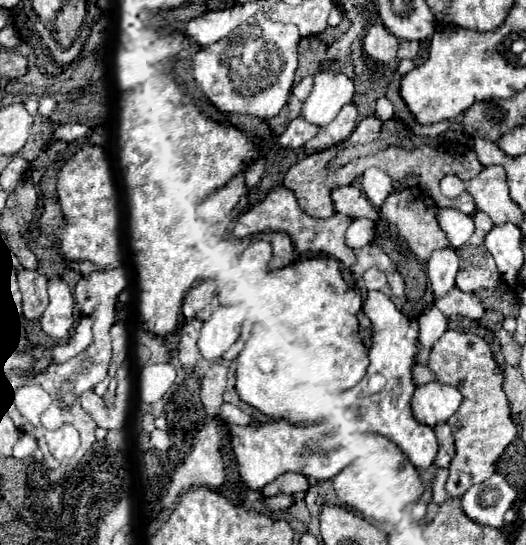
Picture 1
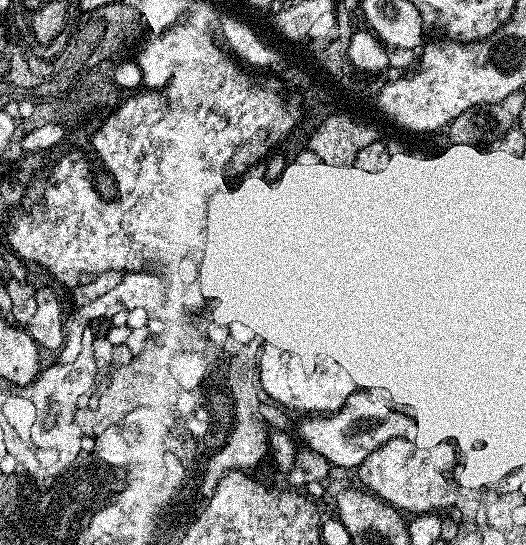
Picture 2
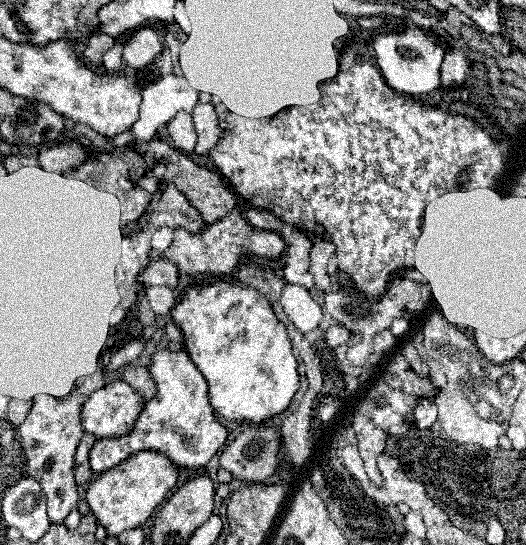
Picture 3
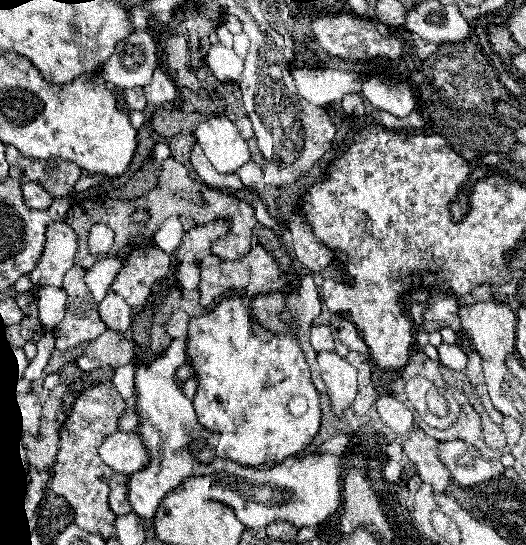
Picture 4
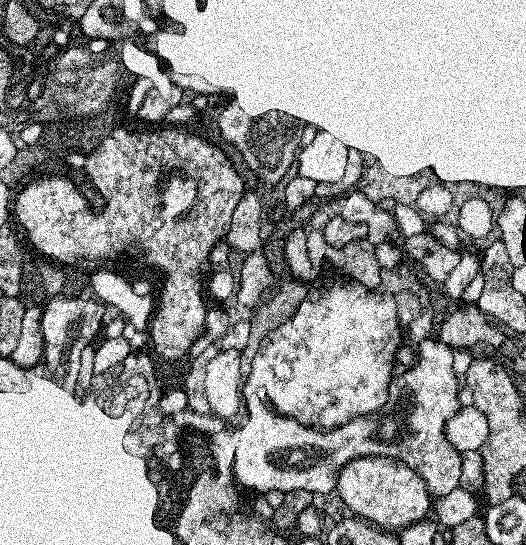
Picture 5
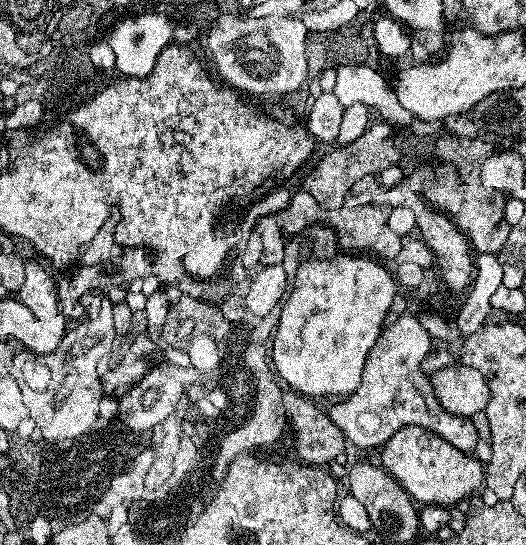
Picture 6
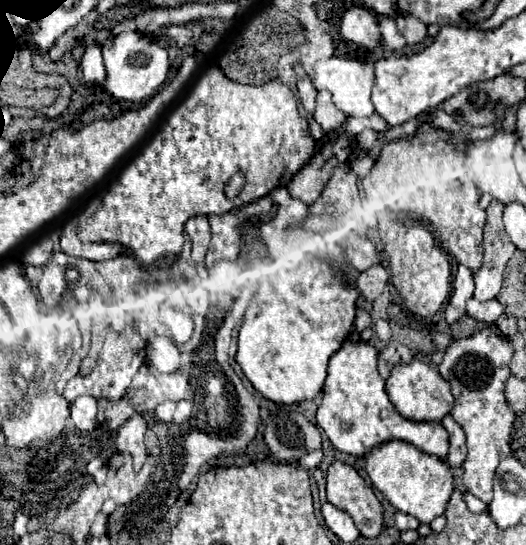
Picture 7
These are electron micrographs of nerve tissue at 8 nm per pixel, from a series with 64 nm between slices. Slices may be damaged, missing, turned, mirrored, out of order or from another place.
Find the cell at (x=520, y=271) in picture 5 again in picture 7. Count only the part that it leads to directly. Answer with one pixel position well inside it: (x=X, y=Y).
(x=517, y=218)

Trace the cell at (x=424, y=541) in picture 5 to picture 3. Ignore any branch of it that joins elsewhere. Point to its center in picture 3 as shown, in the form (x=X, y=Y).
(x=132, y=538)

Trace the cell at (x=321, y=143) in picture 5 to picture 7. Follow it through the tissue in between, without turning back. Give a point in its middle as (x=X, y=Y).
(x=350, y=80)

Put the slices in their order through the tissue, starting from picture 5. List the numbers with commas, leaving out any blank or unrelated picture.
5, 4, 1, 2, 6, 3, 7

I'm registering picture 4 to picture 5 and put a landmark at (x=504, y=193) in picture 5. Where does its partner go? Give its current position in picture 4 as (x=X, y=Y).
(x=69, y=220)

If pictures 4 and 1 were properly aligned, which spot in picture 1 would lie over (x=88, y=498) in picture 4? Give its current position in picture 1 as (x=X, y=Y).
(x=478, y=447)

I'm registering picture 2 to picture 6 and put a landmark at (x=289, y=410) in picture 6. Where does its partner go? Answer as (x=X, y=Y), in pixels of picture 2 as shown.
(x=275, y=428)

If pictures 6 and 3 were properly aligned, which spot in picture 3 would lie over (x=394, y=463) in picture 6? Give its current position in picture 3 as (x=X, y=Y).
(x=169, y=484)

